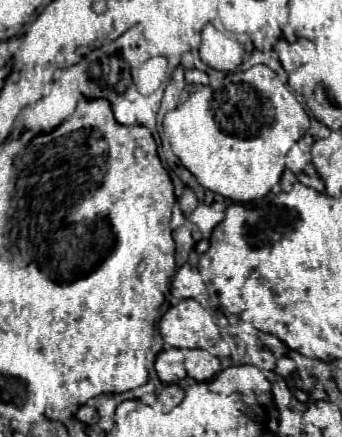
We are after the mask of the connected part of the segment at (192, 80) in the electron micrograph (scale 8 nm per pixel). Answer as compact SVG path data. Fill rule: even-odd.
M187 69L185 71L185 81L189 85L207 85L209 83L209 77L207 77L207 73L203 73L199 69Z

